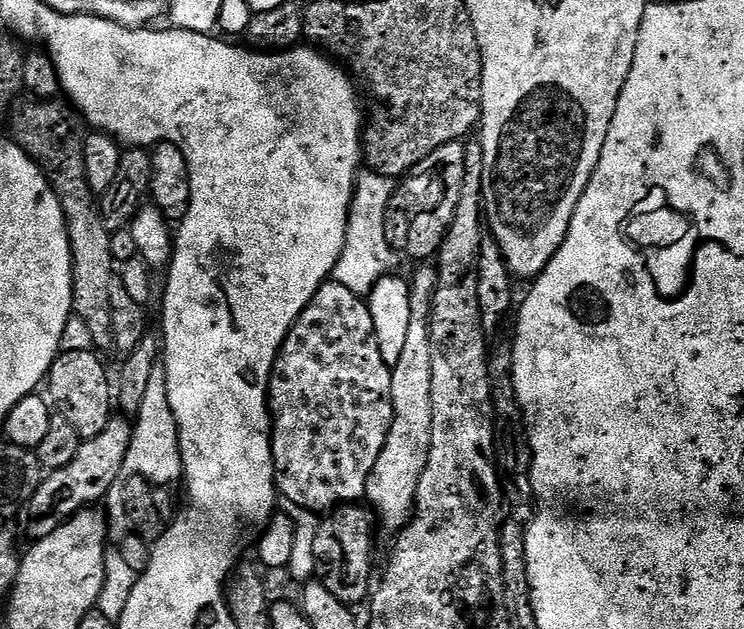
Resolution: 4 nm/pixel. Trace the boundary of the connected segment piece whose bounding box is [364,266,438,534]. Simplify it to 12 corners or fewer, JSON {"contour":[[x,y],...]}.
{"contour":[[435,267],[410,276],[410,326],[391,365],[392,425],[364,495],[408,525],[430,458]]}

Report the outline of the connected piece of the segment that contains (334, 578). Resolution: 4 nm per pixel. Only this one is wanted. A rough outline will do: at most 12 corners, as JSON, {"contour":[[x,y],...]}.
{"contour":[[341,504],[320,520],[326,590],[356,606],[373,583],[373,513]]}

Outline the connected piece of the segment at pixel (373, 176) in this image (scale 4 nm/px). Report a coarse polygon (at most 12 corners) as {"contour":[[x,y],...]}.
{"contour":[[357,175],[335,283],[367,298],[396,264],[394,180]]}

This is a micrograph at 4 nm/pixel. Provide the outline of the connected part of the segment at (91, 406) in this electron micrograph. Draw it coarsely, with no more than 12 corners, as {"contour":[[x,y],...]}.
{"contour":[[61,351],[47,395],[81,441],[114,418],[114,388],[92,352]]}

